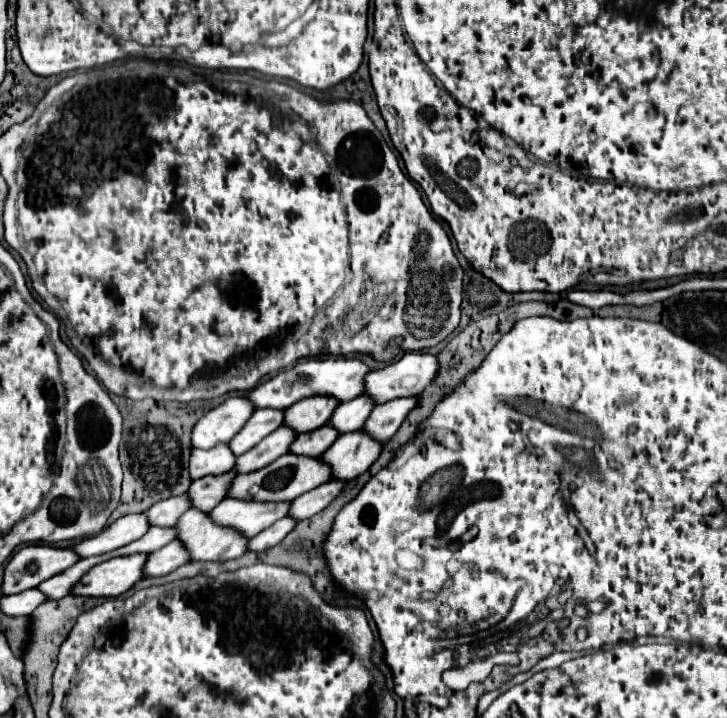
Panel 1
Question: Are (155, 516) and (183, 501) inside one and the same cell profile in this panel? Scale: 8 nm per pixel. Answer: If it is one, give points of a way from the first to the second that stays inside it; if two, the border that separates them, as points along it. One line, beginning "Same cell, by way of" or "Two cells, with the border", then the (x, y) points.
Same cell, by way of (167, 507)

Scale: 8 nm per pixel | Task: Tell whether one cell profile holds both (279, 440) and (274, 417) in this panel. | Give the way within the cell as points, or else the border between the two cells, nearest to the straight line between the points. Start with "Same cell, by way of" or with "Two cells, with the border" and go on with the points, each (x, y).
Two cells, with the border (236, 457), (242, 456), (251, 448), (254, 448), (259, 442), (263, 441), (265, 436), (268, 436), (283, 425)

